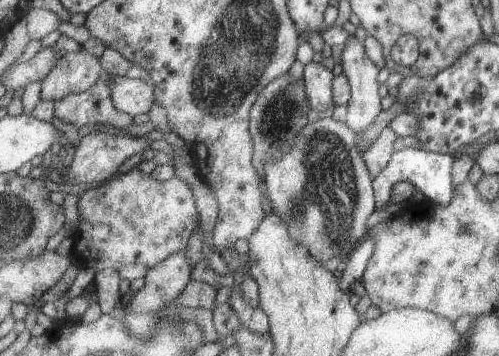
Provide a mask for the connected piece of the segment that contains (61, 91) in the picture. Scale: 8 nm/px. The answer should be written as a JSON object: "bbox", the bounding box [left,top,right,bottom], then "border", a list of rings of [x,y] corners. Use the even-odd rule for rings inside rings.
{"bbox":[41,50,104,102],"border":[[[84,50],[61,56],[42,81],[41,100],[56,102],[68,94],[86,92],[104,73],[99,58]]]}

